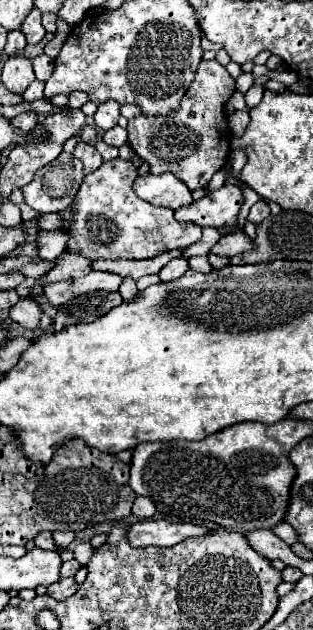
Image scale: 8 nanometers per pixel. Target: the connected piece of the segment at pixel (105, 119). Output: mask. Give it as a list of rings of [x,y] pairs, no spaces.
[[[108,100],[104,104],[98,106],[96,114],[92,116],[94,118],[94,124],[100,128],[100,130],[110,130],[118,124],[118,118],[120,118],[120,104],[114,102],[114,100]]]

